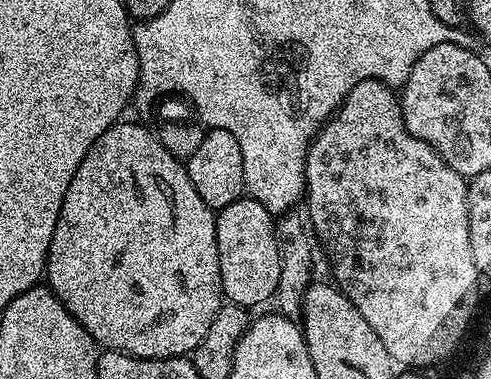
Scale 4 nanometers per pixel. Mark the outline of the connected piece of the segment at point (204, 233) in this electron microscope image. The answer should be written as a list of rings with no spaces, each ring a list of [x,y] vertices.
[[[119,120],[100,135],[92,144],[88,156],[76,168],[76,176],[72,176],[72,184],[68,184],[68,192],[62,201],[60,216],[56,220],[56,232],[52,236],[50,251],[46,257],[44,271],[45,285],[68,308],[71,316],[90,333],[99,347],[118,350],[121,354],[131,354],[137,358],[181,358],[193,355],[195,348],[208,336],[208,328],[212,328],[212,320],[216,320],[218,311],[224,305],[220,268],[218,267],[218,249],[216,248],[216,217],[204,200],[200,200],[200,192],[192,188],[192,180],[188,176],[185,165],[164,148],[153,129],[141,126],[138,122]]]

